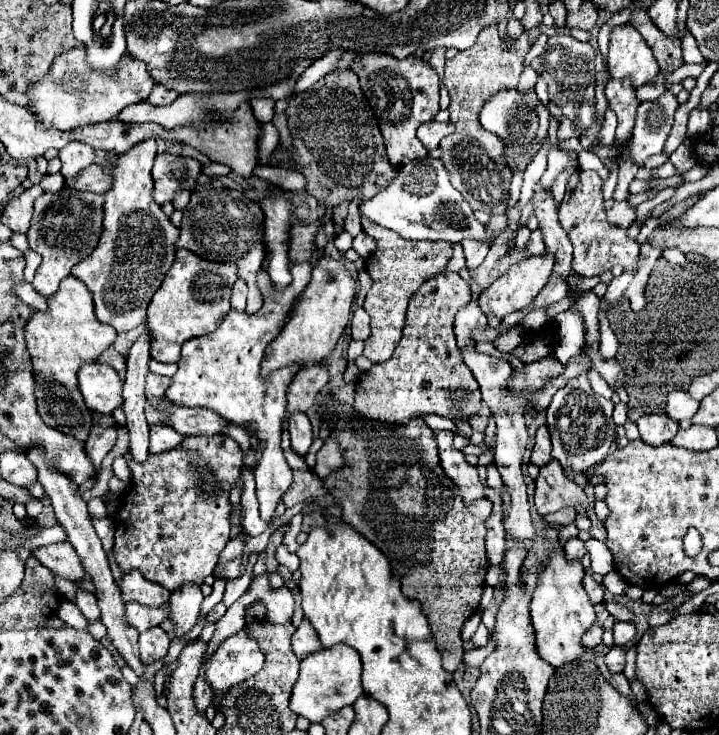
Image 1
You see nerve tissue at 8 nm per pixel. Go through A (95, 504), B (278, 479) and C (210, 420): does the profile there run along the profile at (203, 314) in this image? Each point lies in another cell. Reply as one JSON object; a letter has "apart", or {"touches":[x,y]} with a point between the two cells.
{"A":"apart","B":{"touches":[202,335]},"C":"apart"}

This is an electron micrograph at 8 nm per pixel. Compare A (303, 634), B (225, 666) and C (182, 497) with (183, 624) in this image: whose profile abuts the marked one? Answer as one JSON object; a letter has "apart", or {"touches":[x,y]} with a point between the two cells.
{"A":"apart","B":"apart","C":{"touches":[186,583]}}

